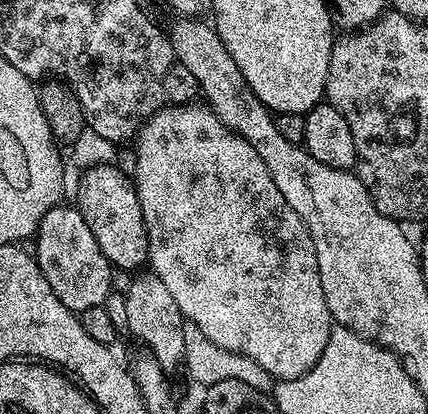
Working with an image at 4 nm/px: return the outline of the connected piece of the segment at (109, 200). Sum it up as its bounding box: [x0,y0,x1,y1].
[76,165,150,272]

